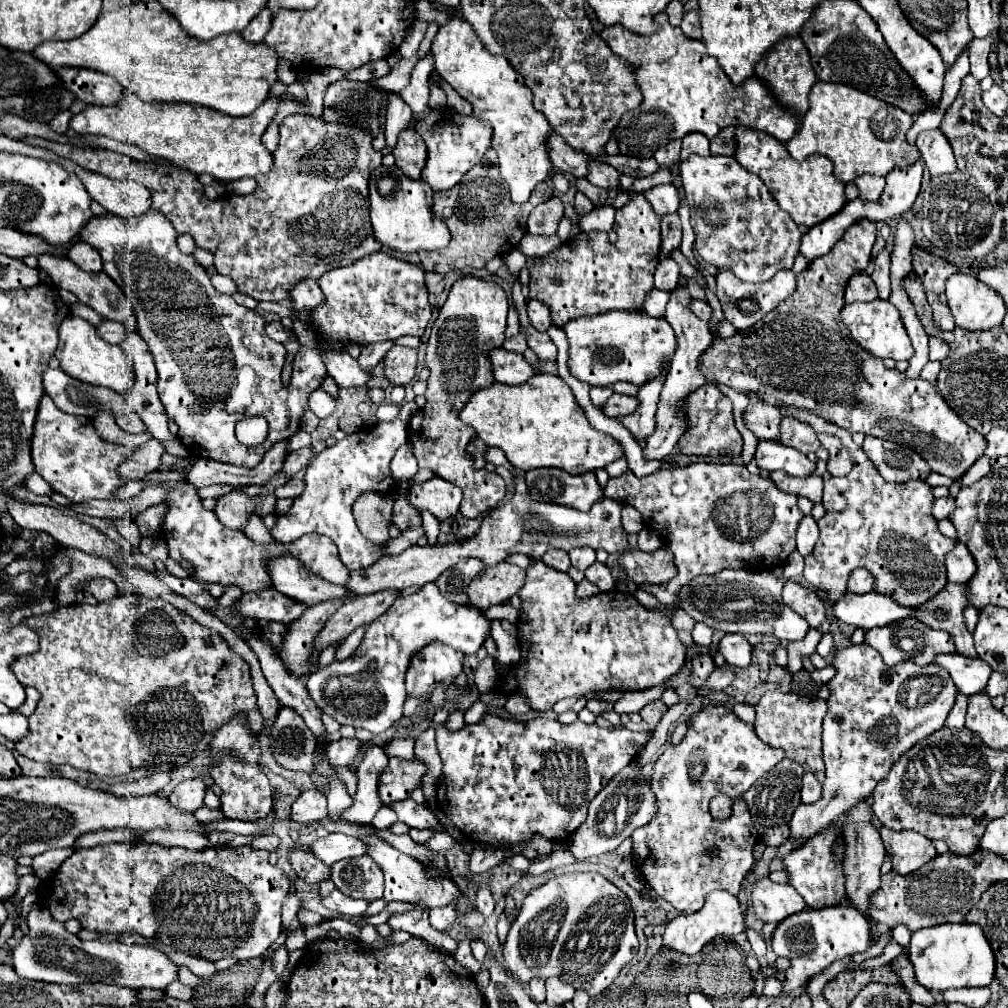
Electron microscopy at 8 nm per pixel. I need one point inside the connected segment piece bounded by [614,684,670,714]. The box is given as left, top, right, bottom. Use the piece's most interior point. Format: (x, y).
(633, 701)

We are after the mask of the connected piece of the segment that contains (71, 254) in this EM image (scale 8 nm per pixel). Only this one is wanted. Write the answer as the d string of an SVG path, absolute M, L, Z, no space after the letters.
M74 242L74 246L68 250L68 260L72 260L76 266L80 266L86 272L100 272L102 270L102 258L98 250L84 242Z

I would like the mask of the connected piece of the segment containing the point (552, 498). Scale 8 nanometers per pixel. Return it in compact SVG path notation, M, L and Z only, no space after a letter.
M538 468L526 472L528 496L536 502L554 502L568 508L584 510L604 496L596 476L586 472L586 476L570 476L568 472L556 468Z

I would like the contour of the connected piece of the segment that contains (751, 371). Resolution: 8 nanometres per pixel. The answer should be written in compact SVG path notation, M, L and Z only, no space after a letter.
M860 220L852 224L826 256L812 260L806 272L798 274L798 286L790 298L782 300L782 304L778 304L770 314L766 314L748 330L742 330L732 338L716 338L700 356L698 368L702 370L706 382L724 384L744 394L752 392L762 402L776 408L784 406L810 410L848 432L862 432L908 446L918 452L934 472L958 480L982 456L982 448L986 446L984 436L958 420L956 412L952 412L952 408L946 404L936 384L930 384L922 378L906 378L900 370L888 370L882 360L868 356L868 352L862 352L858 344L854 344L846 324L842 324L840 320L840 310L844 306L842 292L846 288L846 280L868 266L874 240L874 222Z

